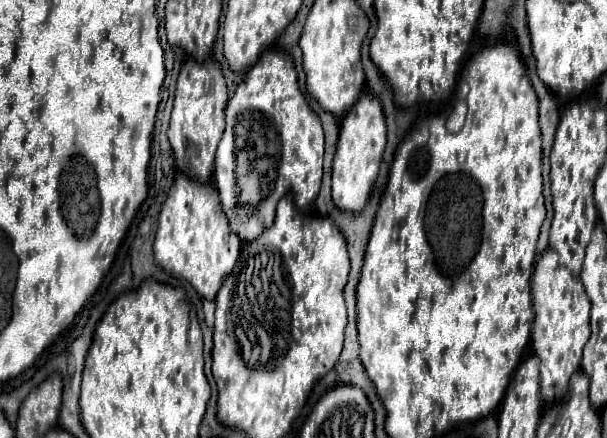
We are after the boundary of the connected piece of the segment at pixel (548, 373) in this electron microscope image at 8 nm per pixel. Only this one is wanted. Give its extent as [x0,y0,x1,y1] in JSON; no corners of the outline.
[531,249,591,405]

